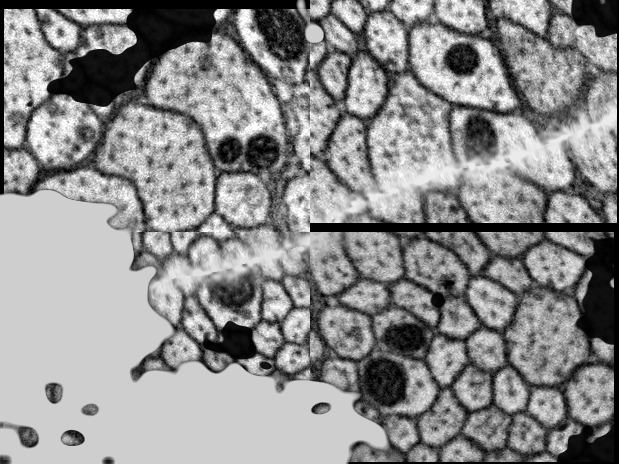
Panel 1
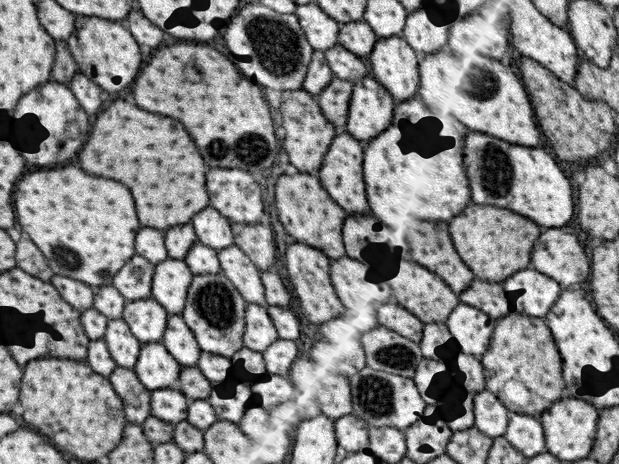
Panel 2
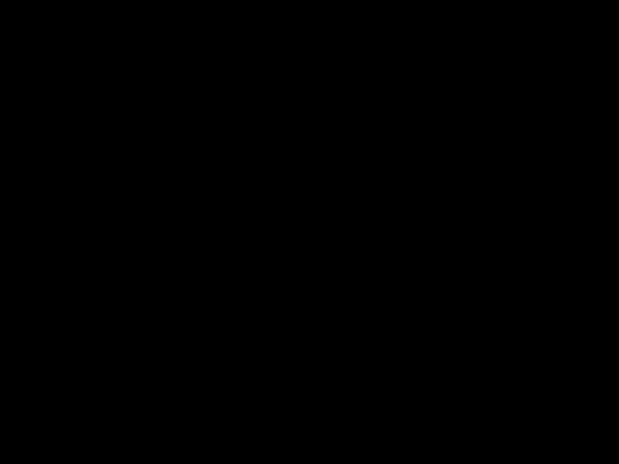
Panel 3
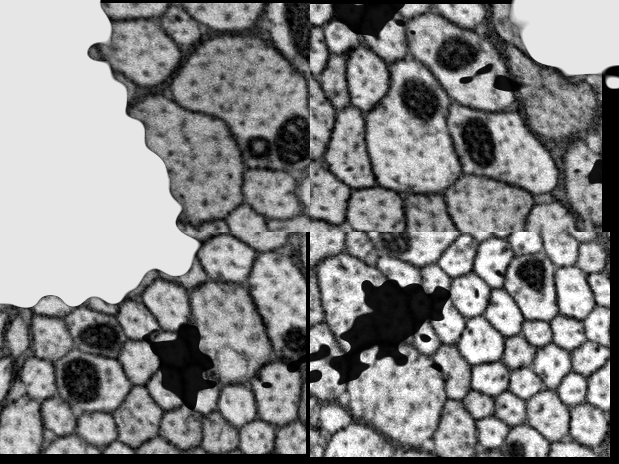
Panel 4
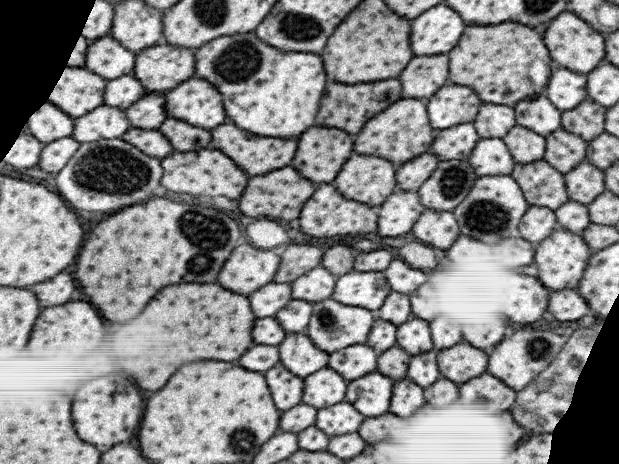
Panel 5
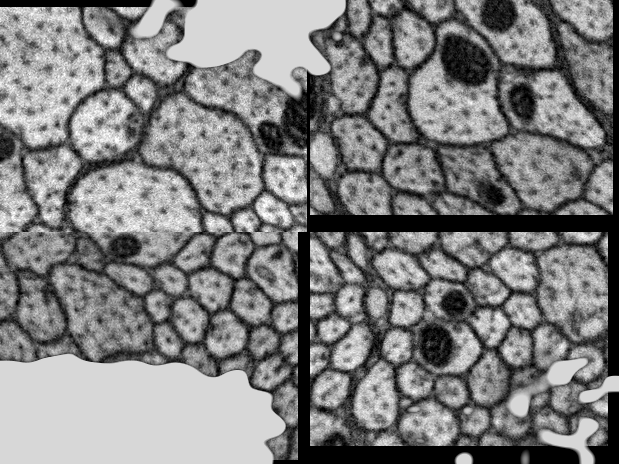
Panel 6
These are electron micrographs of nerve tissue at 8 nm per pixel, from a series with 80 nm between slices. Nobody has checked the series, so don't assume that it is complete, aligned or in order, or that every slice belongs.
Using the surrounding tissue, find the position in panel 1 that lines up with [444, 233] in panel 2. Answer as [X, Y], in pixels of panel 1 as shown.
[457, 202]

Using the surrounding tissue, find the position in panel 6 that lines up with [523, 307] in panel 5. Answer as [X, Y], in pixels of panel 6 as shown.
[366, 412]

